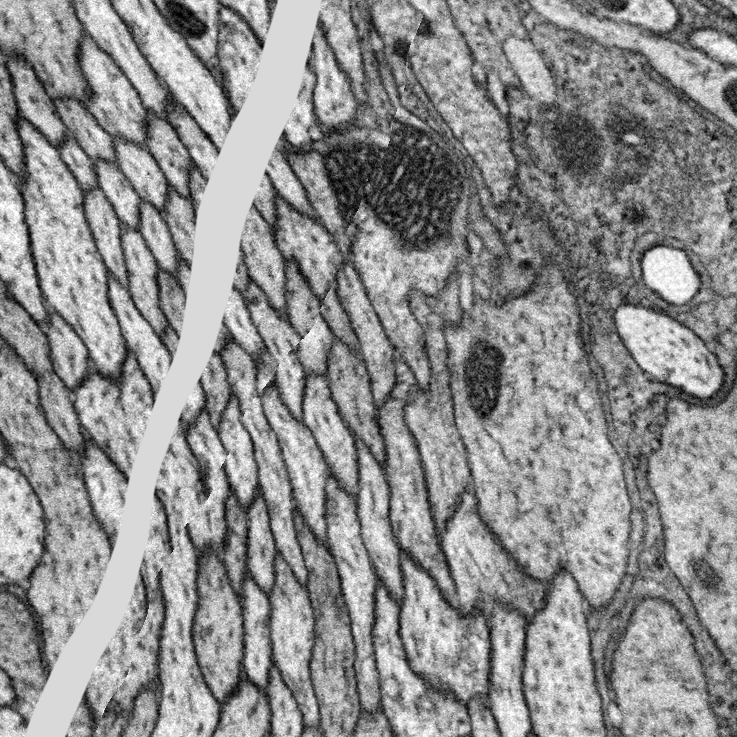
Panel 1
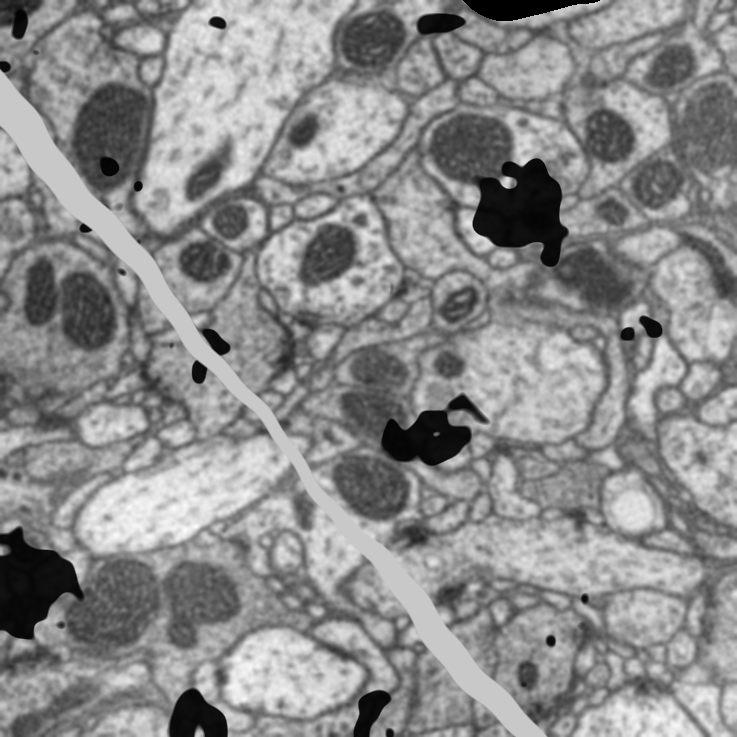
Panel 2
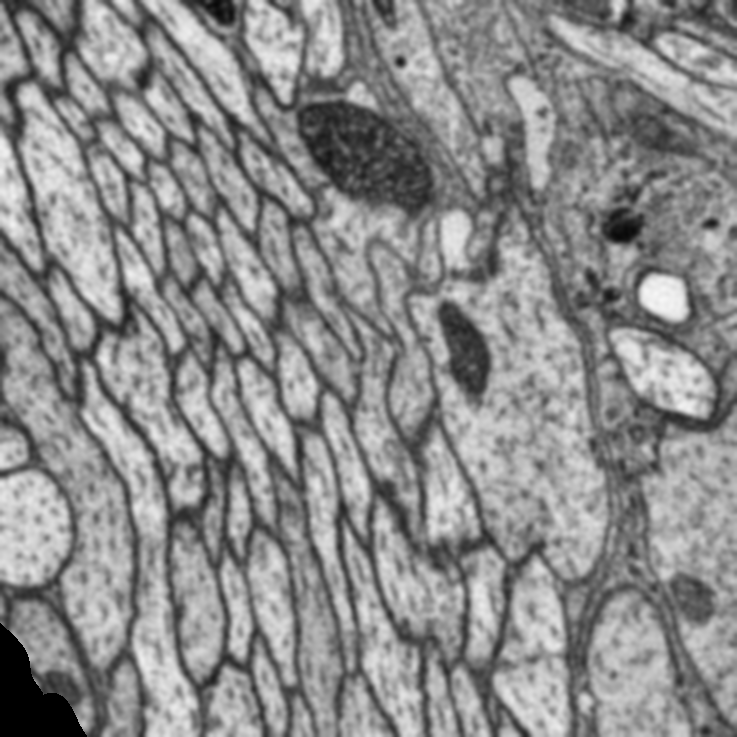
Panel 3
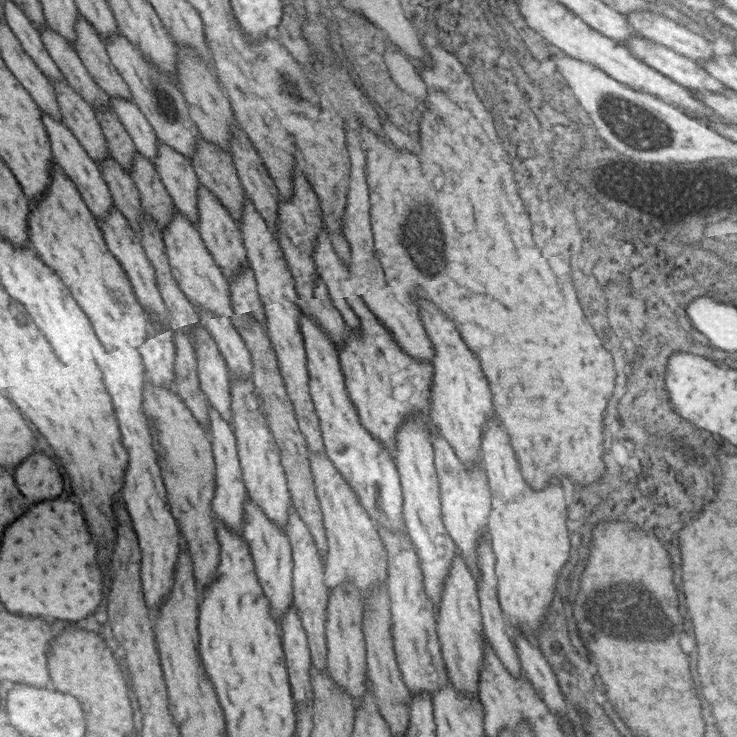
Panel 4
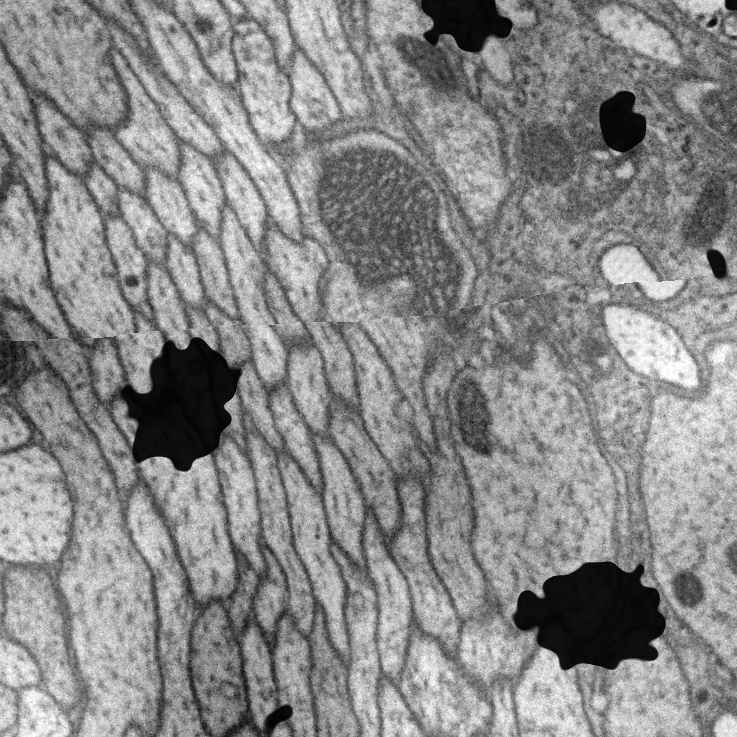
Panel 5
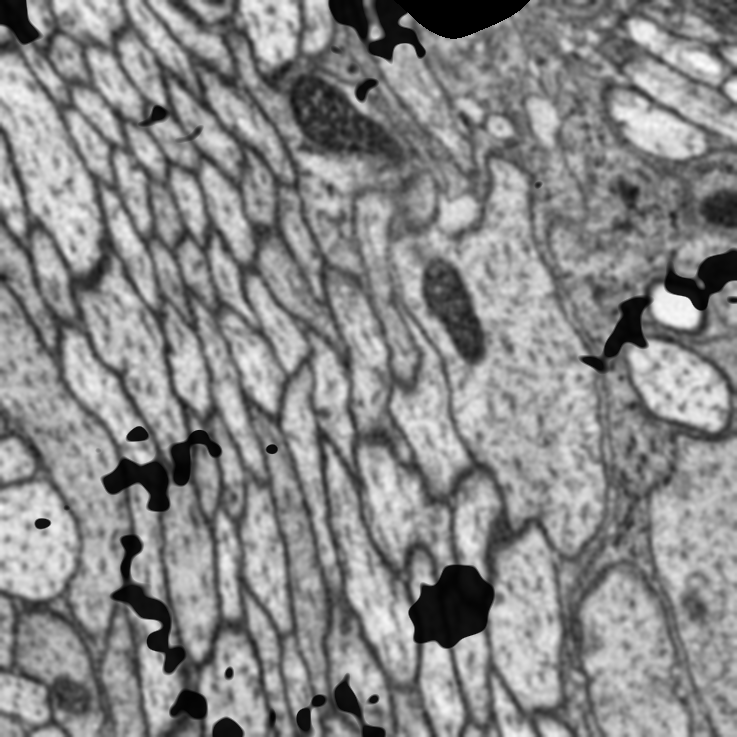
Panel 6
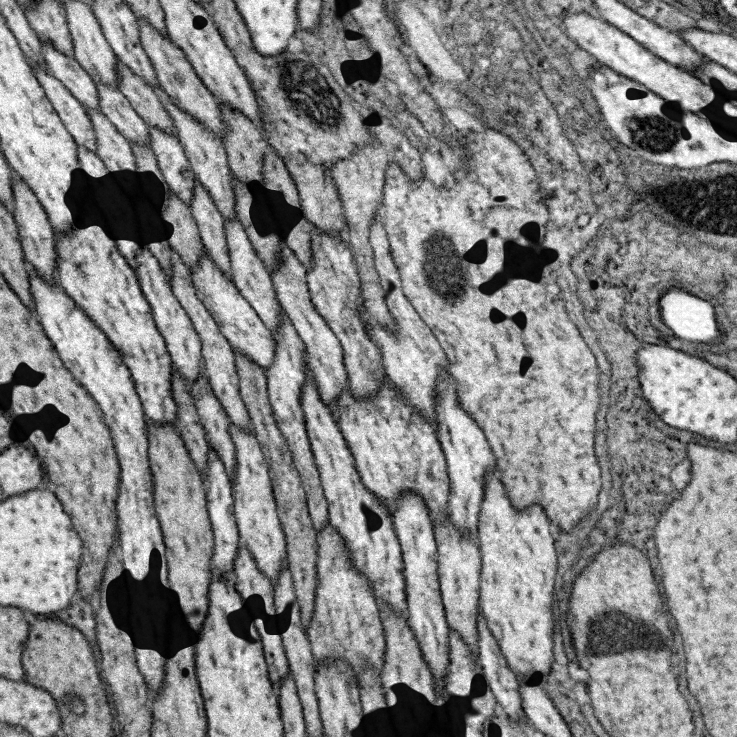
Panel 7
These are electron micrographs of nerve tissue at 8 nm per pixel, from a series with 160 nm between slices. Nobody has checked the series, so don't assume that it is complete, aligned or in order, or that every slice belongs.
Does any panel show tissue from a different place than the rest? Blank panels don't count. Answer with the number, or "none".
2

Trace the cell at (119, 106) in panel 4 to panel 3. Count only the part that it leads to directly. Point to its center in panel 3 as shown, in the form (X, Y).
(200, 234)

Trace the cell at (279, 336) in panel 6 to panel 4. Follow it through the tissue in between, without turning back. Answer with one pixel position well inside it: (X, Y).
(220, 233)

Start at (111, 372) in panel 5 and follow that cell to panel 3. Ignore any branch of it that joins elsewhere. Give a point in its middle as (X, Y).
(78, 321)

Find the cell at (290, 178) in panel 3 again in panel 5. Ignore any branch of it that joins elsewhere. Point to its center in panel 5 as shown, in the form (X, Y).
(298, 266)

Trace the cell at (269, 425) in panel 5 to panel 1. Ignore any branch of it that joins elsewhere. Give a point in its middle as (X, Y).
(242, 373)

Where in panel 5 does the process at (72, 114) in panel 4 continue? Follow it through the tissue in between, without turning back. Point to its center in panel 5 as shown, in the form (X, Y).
(170, 318)

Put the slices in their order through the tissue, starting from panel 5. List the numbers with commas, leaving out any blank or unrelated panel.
5, 1, 3, 6, 7, 4

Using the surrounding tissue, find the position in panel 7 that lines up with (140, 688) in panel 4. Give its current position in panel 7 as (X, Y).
(126, 691)

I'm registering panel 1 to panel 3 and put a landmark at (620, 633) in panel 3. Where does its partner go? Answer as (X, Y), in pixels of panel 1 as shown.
(644, 625)

